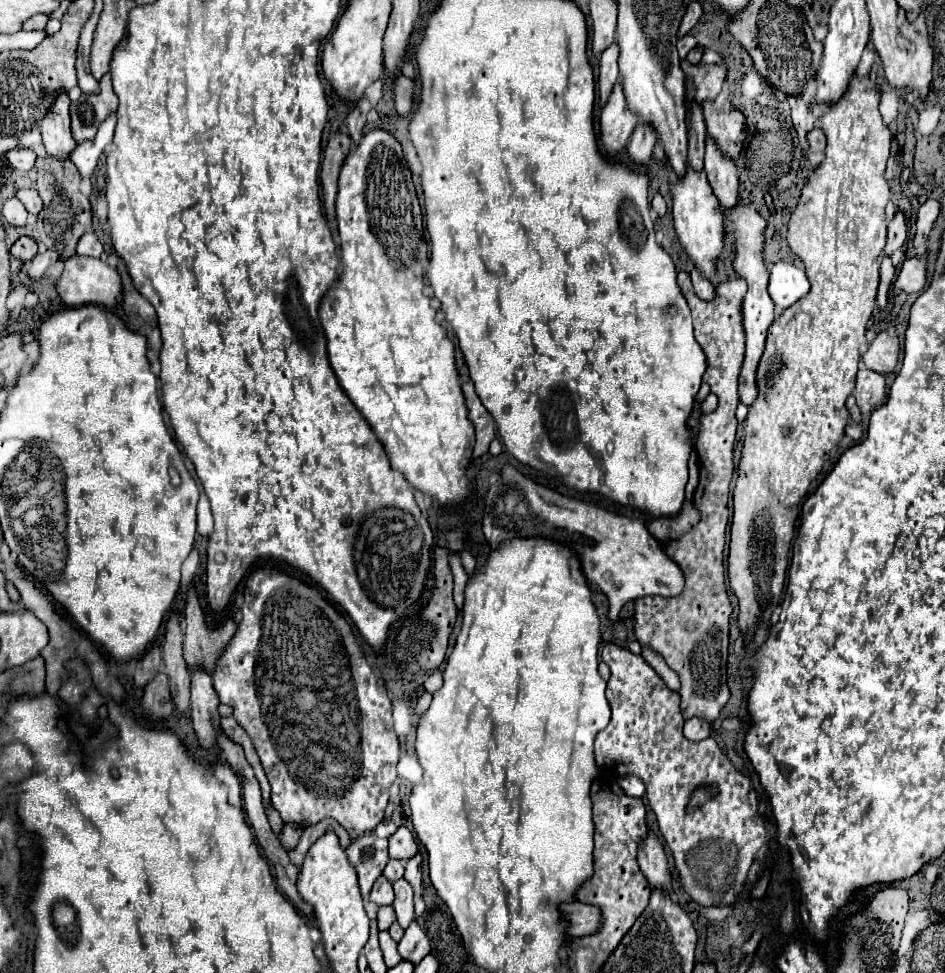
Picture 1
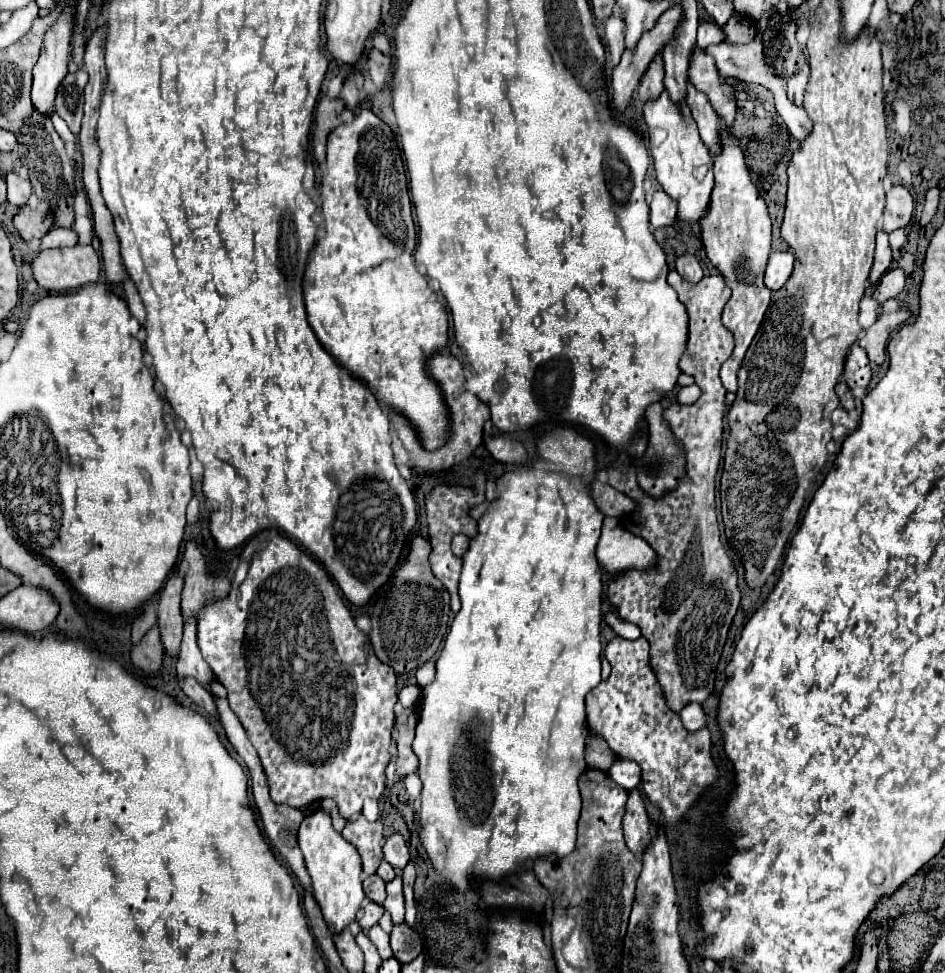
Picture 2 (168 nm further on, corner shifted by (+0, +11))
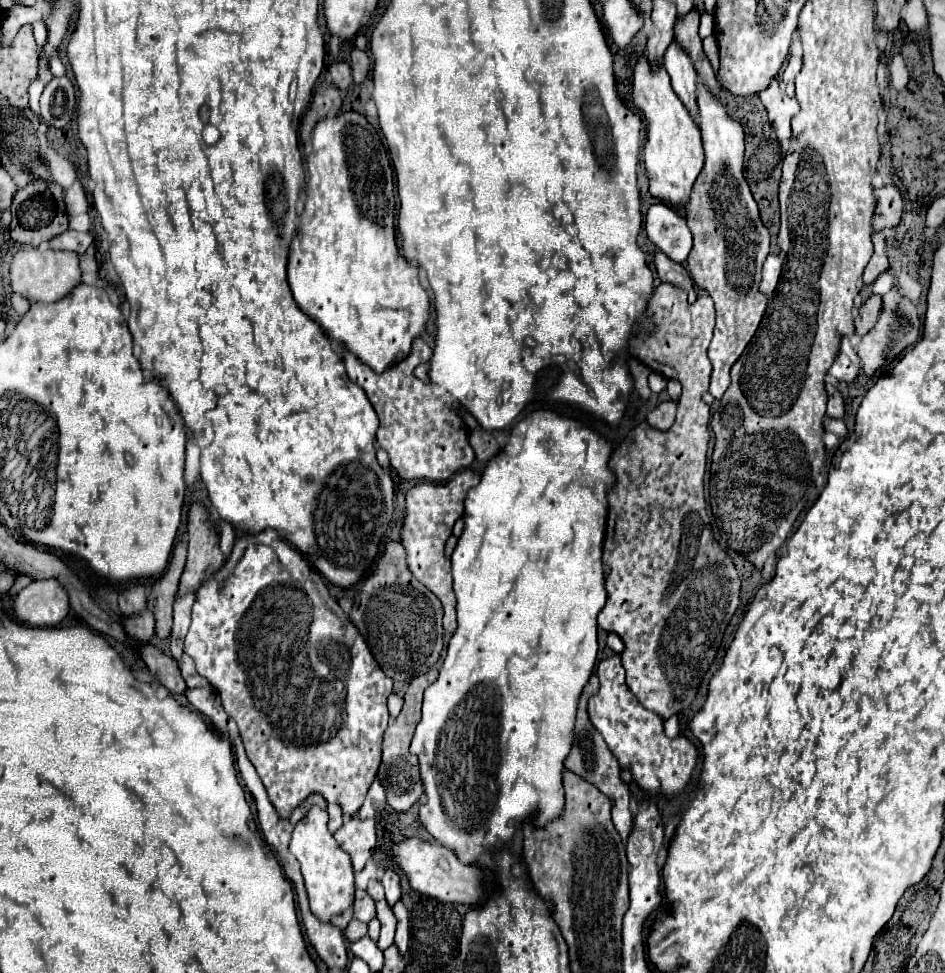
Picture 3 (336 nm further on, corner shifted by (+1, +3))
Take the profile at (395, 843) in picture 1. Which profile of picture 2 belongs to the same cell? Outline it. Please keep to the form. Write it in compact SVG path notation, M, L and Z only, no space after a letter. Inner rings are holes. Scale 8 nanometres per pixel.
M395 833L387 839L383 853L385 853L385 861L389 861L391 867L397 871L403 871L405 865L409 863L409 849L407 849L407 843L403 841L403 837L399 833Z

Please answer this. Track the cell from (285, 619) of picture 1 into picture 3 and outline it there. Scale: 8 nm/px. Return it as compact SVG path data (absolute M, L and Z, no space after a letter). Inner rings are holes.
M262 531L260 535L250 535L250 537L242 537L240 545L244 545L244 555L238 561L238 565L234 567L232 575L224 581L218 583L218 577L210 577L200 591L196 593L196 601L192 607L192 625L190 631L184 639L184 651L186 655L190 655L196 663L196 671L206 677L210 681L210 685L218 691L224 711L238 723L240 729L240 737L246 749L248 759L252 761L252 765L256 767L268 797L276 809L276 813L284 819L290 819L292 811L312 793L320 793L328 803L338 803L344 811L346 817L352 817L358 813L358 809L362 807L366 793L370 789L370 783L374 779L374 775L370 773L370 769L378 769L380 767L380 755L382 755L382 735L388 727L388 707L386 707L386 699L392 693L392 679L384 675L384 671L380 669L380 665L376 665L376 659L372 657L364 637L360 635L360 631L352 625L352 621L344 615L344 611L340 609L340 605L332 599L332 595L328 597L328 587L322 579L322 575L312 569L304 557L294 551L292 545L288 545L286 541L282 541L276 531ZM278 555L298 555L298 569L292 573L288 571Z

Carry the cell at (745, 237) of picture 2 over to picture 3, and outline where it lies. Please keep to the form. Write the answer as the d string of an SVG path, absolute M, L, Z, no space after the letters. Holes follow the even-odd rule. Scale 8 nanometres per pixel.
M698 83L696 95L706 163L694 183L690 203L686 205L686 221L694 235L692 253L688 255L686 265L692 273L692 279L708 291L716 305L716 327L708 357L714 365L710 393L720 399L730 385L730 367L754 337L766 311L768 297L760 293L758 285L762 277L762 263L768 257L770 233L760 221L758 205L742 173L742 125L728 117L720 101L702 83Z

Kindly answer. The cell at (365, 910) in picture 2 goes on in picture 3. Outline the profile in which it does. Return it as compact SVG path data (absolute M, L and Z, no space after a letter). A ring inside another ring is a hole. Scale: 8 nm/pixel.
M352 919L352 921L348 923L346 931L344 931L344 937L346 937L348 941L358 941L358 939L362 939L366 933L368 933L368 925Z

